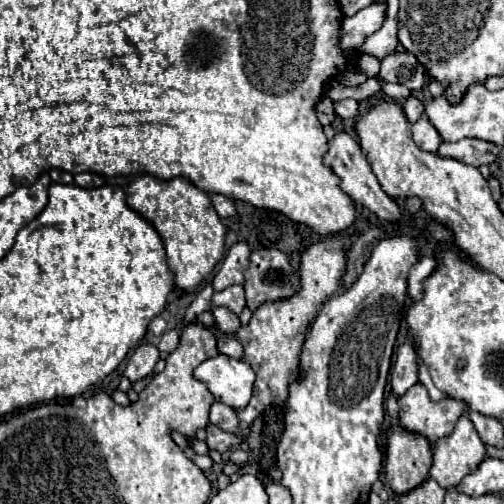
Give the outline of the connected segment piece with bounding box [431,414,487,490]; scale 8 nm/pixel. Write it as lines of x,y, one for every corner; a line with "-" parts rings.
461,416
453,434
437,440
433,446
433,466
431,478
439,482
441,488
457,488
461,480
475,472
485,460
487,450
483,440
477,436
469,416

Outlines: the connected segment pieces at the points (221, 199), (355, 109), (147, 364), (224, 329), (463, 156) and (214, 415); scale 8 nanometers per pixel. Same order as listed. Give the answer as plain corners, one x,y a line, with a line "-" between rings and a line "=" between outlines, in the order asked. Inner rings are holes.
211,194
211,202
213,202
213,208
217,210
217,214
221,218
229,218
229,216
237,214
233,200
227,198
227,196
223,196
223,194
=
347,98
347,100
341,100
335,104
335,112
337,116
345,118
345,120
353,120
359,116
359,102
353,100
353,98
=
139,344
135,348
135,352
131,354
131,358
127,360
127,366
125,366
125,376
135,382
135,380
141,380
149,374
153,374
153,368
159,360
159,350
153,346
153,344
=
213,306
211,308
211,314
215,318
215,330
219,334
225,334
225,336
233,336
237,330
239,330
239,318
233,310
225,308
225,306
=
463,138
459,142
443,142
437,150
443,158
455,158
469,166
481,166
491,164
499,156
499,148
495,144
477,140
477,138
=
215,402
211,406
211,424
215,424
217,428
225,430
225,432
231,432
231,434
241,434
241,424
239,424
239,418
237,418
237,412
223,404
223,402

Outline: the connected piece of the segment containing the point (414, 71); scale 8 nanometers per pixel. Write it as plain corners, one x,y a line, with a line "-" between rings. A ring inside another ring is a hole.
395,52
395,54
387,56
381,62
379,80
403,84
409,90
417,92
417,90
421,90
425,86
425,82
429,78
425,76
425,68
421,68
421,64
417,64
417,58
413,54
409,54
409,52

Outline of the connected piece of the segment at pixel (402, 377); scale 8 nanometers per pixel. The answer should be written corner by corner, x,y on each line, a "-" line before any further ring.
403,344
391,368
391,392
397,398
401,398
415,384
417,384
417,356
409,344

